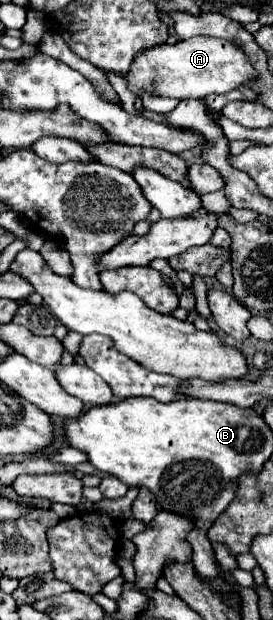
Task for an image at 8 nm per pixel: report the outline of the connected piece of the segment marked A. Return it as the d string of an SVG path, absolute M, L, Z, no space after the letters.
M191 37L175 45L155 45L147 53L137 55L125 79L135 95L141 89L147 89L161 97L203 99L211 93L237 89L253 77L257 77L257 71L251 65L249 55L245 55L245 51L241 51L235 43L215 37Z

